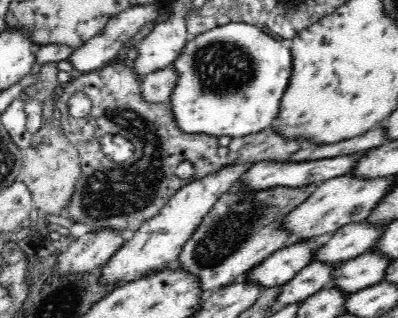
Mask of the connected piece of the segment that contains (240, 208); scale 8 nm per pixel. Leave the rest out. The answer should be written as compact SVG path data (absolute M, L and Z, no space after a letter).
M243 180L236 181L209 210L194 234L181 248L178 260L185 270L199 276L203 291L208 293L243 279L275 251L291 244L291 232L286 229L286 218L295 207L311 197L315 183L291 187L276 185L249 190Z

